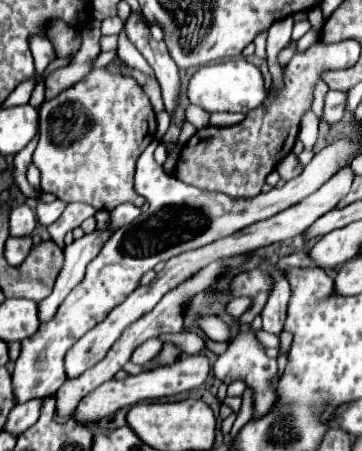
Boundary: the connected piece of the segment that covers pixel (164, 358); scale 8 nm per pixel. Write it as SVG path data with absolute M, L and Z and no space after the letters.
M165 344L163 350L161 350L161 354L159 354L157 358L153 358L151 362L147 362L145 368L155 368L157 364L169 364L169 362L175 362L177 356L179 356L179 352L181 352L181 350L175 348L173 344Z

